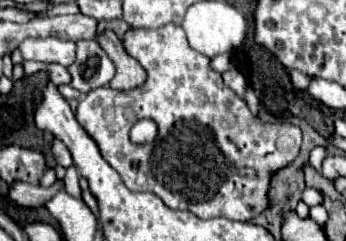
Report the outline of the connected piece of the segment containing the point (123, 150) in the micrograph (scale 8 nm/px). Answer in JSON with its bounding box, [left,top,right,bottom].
[76,24,302,220]

